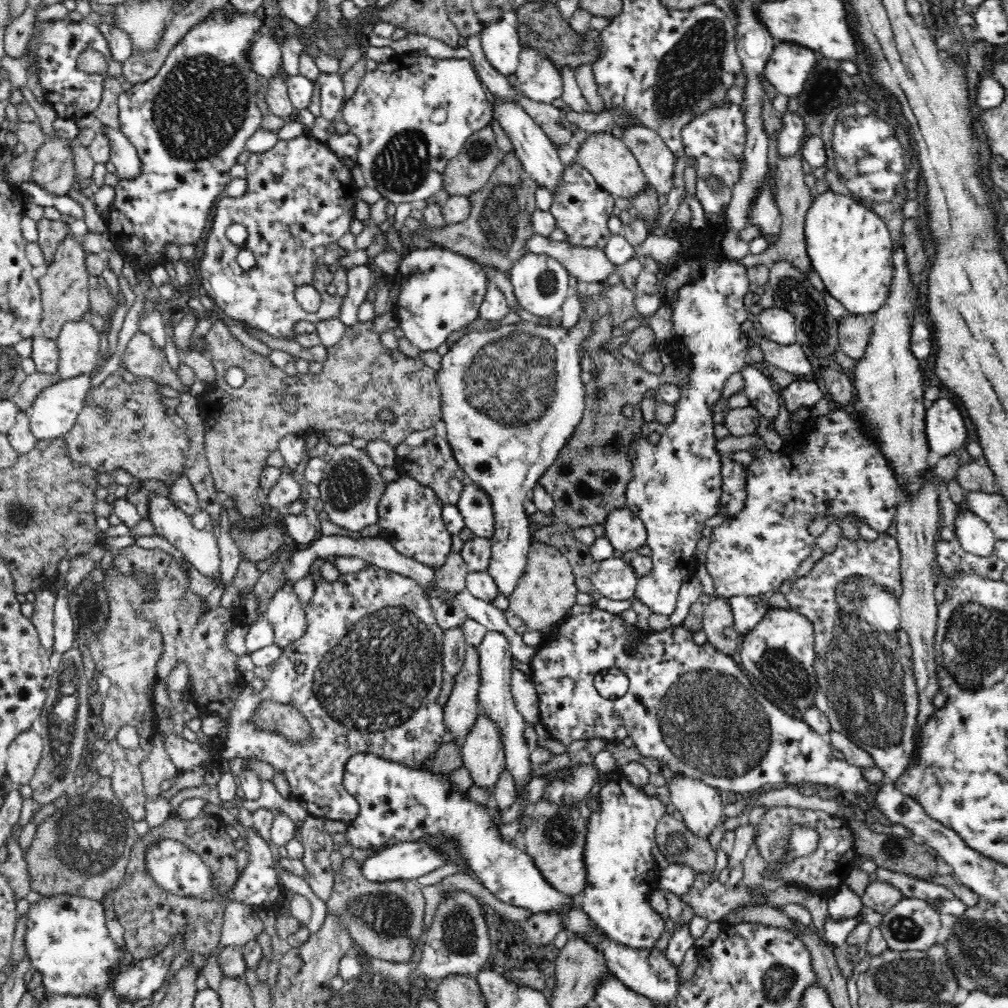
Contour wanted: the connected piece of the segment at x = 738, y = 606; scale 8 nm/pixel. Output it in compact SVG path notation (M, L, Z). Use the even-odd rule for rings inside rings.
M761 595L731 596L727 601L734 615L735 629L742 637L752 632L769 611L765 598Z

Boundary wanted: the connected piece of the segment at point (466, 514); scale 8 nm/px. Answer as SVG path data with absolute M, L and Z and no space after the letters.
M466 478L460 498L455 505L464 519L464 526L471 530L474 536L492 538L494 534L493 506L485 490Z

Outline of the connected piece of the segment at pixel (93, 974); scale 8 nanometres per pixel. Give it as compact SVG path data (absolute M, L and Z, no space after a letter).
M73 895L40 897L35 904L29 905L24 916L24 945L31 971L38 971L42 976L42 1000L70 995L92 997L99 1002L102 994L111 988L117 1002L134 1004L143 998L150 998L165 979L169 980L168 968L184 946L182 939L174 937L171 945L155 957L132 958L131 962L126 963L124 951L110 938L106 929L102 907L102 902Z

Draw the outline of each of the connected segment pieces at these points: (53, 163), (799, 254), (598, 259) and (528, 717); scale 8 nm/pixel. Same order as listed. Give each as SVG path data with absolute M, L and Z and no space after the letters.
M58 137L48 138L34 156L32 181L54 196L67 195L70 188L77 186L70 142Z
M799 154L785 159L780 158L777 164L775 174L778 189L777 207L782 219L780 230L778 230L778 238L763 252L759 254L750 253L742 258L741 262L749 269L759 265L769 266L776 261L788 261L791 266L794 266L799 272L803 272L809 279L808 273L813 268L804 242L804 216L806 216L806 212L808 212L813 200L808 186L804 183L804 173L807 171L807 166Z
M538 234L528 239L527 250L535 254L552 256L579 284L592 282L602 284L605 278L619 267L612 265L600 248L576 246L567 241L555 241Z
M512 669L510 681L511 693L513 694L516 708L529 725L541 722L539 718L539 698L531 681L531 676L522 670Z

